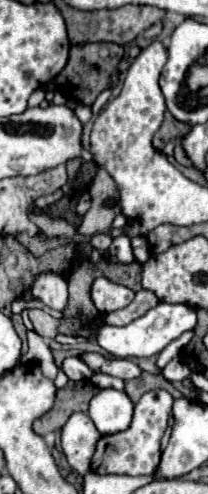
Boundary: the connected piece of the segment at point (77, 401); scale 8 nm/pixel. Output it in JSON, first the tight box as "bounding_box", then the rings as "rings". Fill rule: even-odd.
{"bounding_box":[34,381,98,435],"rings":[[[68,381],[64,389],[58,389],[56,393],[56,403],[54,407],[42,415],[38,421],[34,421],[34,431],[38,435],[48,435],[68,421],[68,417],[74,411],[88,411],[90,399],[98,393],[98,387],[92,381]]]}

